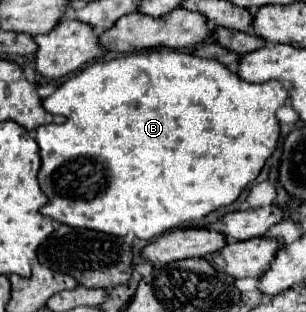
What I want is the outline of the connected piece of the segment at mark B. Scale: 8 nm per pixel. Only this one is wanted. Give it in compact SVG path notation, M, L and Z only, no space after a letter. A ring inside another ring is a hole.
M150 51L150 53L136 53L136 55L96 61L84 67L80 73L68 77L50 97L42 99L42 107L48 113L64 115L66 121L62 125L42 125L36 129L36 143L40 147L40 159L42 159L38 171L38 183L42 193L48 197L48 203L40 209L40 213L74 229L92 229L98 233L108 233L118 237L134 233L138 239L152 239L174 229L178 223L202 219L204 215L234 203L240 197L242 189L258 177L266 159L274 153L278 145L280 127L278 127L276 111L286 103L288 103L288 91L282 87L280 81L272 79L264 83L246 83L240 77L236 77L232 71L228 71L224 65L212 59L200 59L178 51Z

